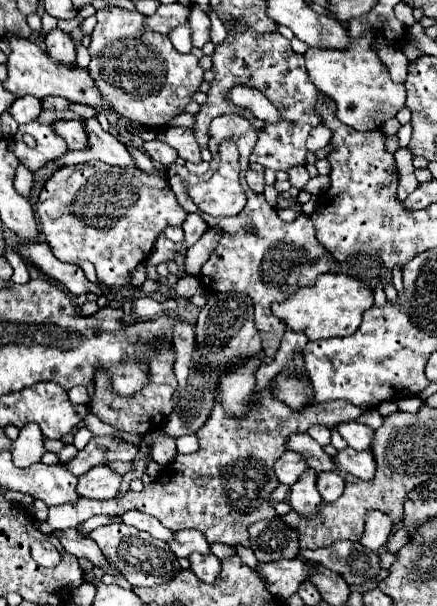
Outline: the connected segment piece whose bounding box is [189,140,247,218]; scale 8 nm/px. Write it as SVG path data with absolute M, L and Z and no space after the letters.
M225 140L219 144L219 168L206 182L189 191L199 210L211 216L235 216L243 210L247 198L239 184L239 150L237 144Z

